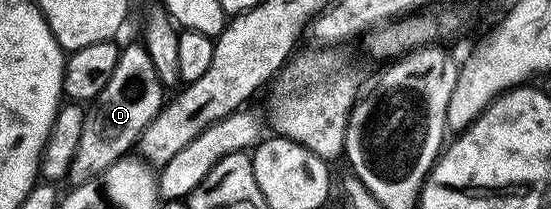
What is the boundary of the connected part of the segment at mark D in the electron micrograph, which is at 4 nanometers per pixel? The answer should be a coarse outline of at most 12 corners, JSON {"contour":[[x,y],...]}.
{"contour":[[144,44],[127,45],[86,110],[68,184],[128,156],[166,103]]}

